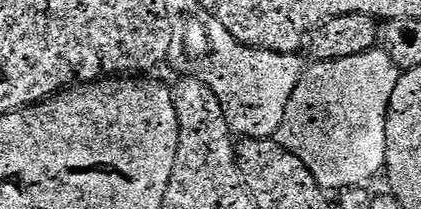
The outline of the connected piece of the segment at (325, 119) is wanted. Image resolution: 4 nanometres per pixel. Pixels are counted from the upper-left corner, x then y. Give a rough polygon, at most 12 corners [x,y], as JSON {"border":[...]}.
{"border":[[384,50],[303,71],[276,139],[323,190],[386,166]]}

